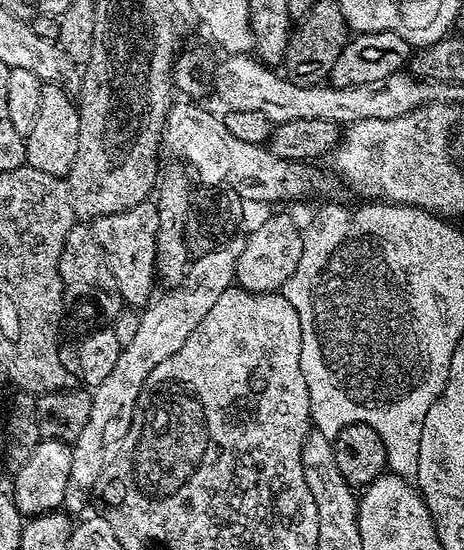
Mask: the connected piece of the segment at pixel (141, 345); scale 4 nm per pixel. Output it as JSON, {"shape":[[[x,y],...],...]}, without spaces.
{"shape":[[[244,238],[228,239],[211,253],[196,256],[190,262],[189,271],[177,287],[166,290],[166,295],[158,294],[149,306],[140,312],[139,330],[135,337],[122,346],[119,361],[111,373],[99,385],[92,388],[91,417],[87,425],[83,425],[83,433],[79,433],[77,442],[72,444],[71,477],[67,480],[64,510],[69,513],[81,511],[94,498],[99,477],[103,477],[103,469],[115,461],[115,453],[123,445],[123,437],[131,429],[131,421],[137,412],[137,398],[141,395],[143,385],[151,372],[162,361],[167,361],[171,353],[176,353],[195,333],[195,325],[203,321],[203,316],[219,301],[219,296],[228,287],[234,286],[235,272],[239,253],[243,253]]]}

